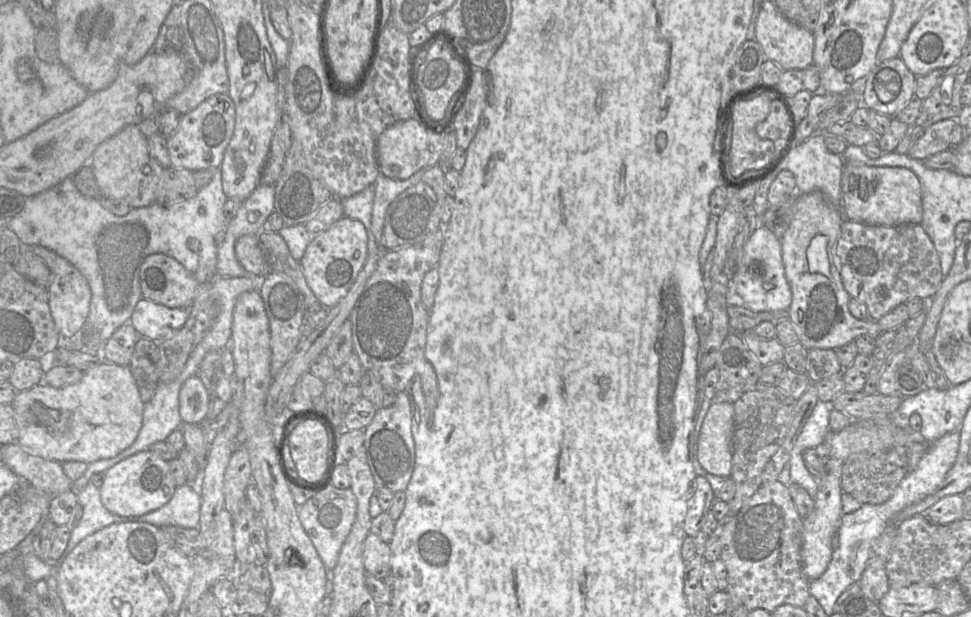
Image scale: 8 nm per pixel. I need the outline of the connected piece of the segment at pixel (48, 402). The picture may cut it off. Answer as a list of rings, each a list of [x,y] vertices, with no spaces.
[[[101,363],[84,372],[81,380],[63,387],[52,387],[43,381],[24,391],[18,391],[11,403],[18,428],[17,443],[33,456],[59,463],[79,461],[92,463],[117,456],[136,440],[142,426],[144,403],[129,366]]]

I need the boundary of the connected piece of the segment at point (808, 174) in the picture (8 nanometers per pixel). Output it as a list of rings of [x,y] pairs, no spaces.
[[[818,132],[796,144],[772,170],[786,169],[793,173],[798,193],[821,192],[833,205],[842,211],[841,175],[844,166],[842,155],[830,152],[824,142],[824,133]]]

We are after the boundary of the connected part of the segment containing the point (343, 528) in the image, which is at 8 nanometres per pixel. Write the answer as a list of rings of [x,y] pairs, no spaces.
[[[329,482],[316,490],[314,496],[298,506],[301,524],[315,546],[326,570],[333,570],[338,557],[356,518],[357,500],[349,489],[334,487]]]

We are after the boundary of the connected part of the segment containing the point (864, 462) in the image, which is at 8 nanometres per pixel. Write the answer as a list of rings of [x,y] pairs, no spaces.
[[[896,446],[877,453],[852,454],[842,466],[841,489],[862,504],[882,504],[887,501],[908,474],[906,448]]]

